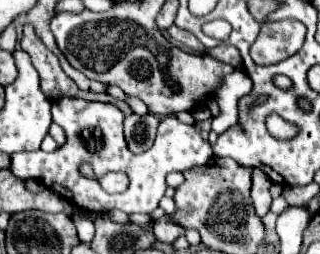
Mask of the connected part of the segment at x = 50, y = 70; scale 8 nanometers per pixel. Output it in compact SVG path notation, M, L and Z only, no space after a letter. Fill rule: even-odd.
M25 25L23 27L23 37L21 37L21 49L29 53L35 69L39 71L39 77L41 77L41 91L45 93L45 97L49 101L53 99L59 99L59 97L79 97L79 99L87 99L87 101L105 101L105 103L113 103L115 107L119 107L123 111L123 115L131 115L131 107L121 101L121 99L115 99L115 97L109 97L109 95L99 95L99 93L93 93L93 91L81 91L73 79L69 79L65 75L65 71L61 69L59 65L59 59L57 55L53 55L45 45L43 41L37 37L33 25Z

